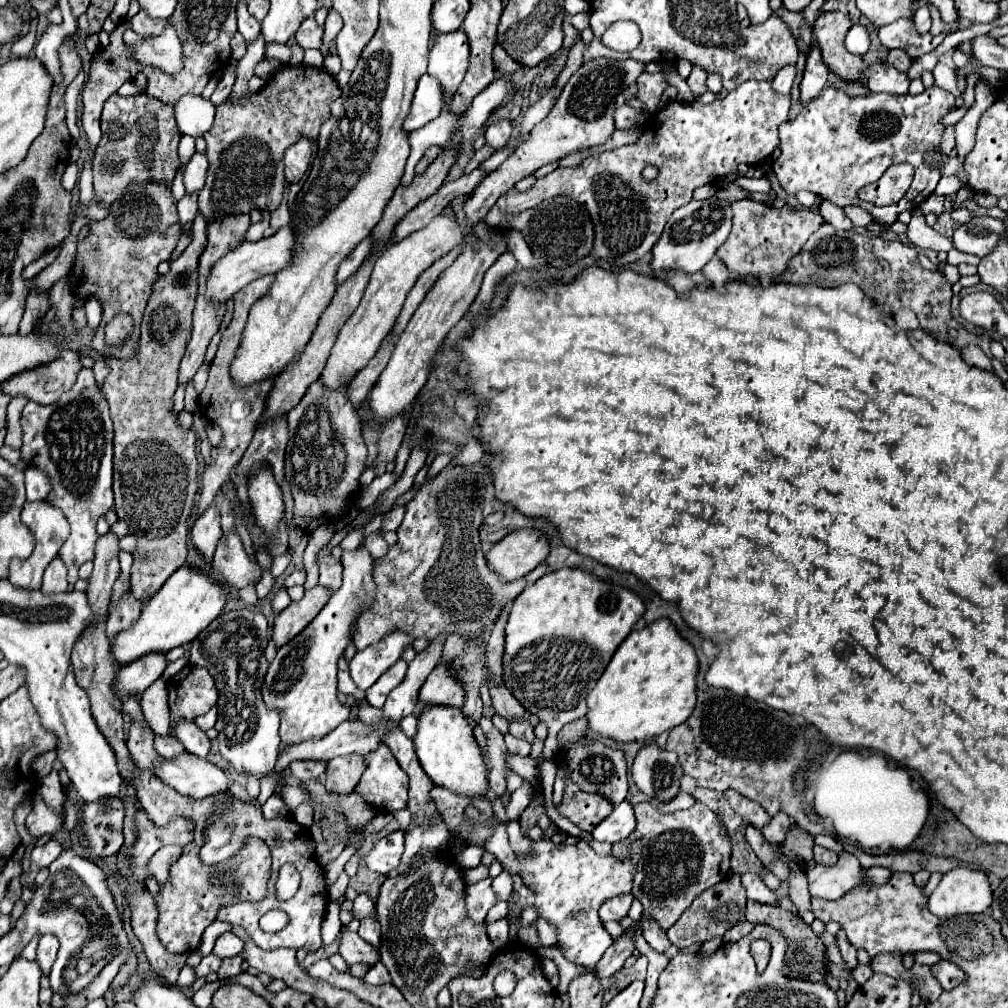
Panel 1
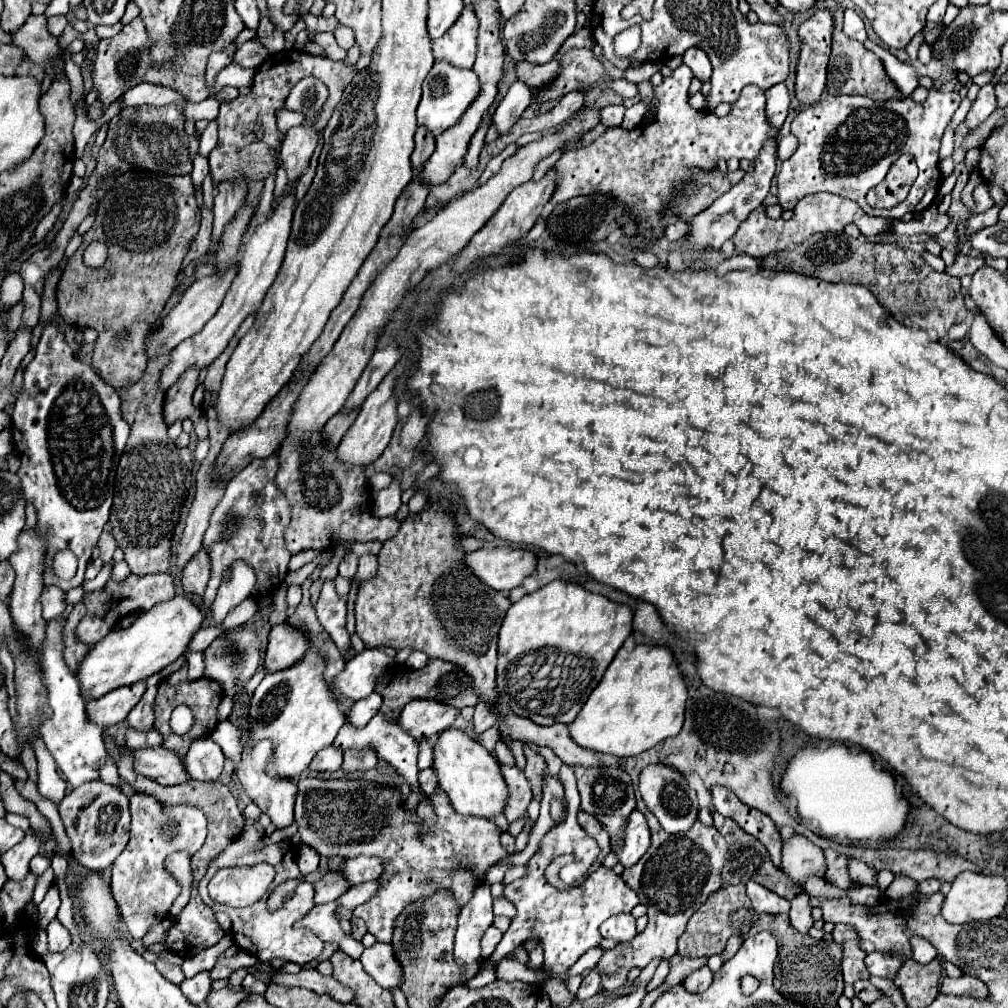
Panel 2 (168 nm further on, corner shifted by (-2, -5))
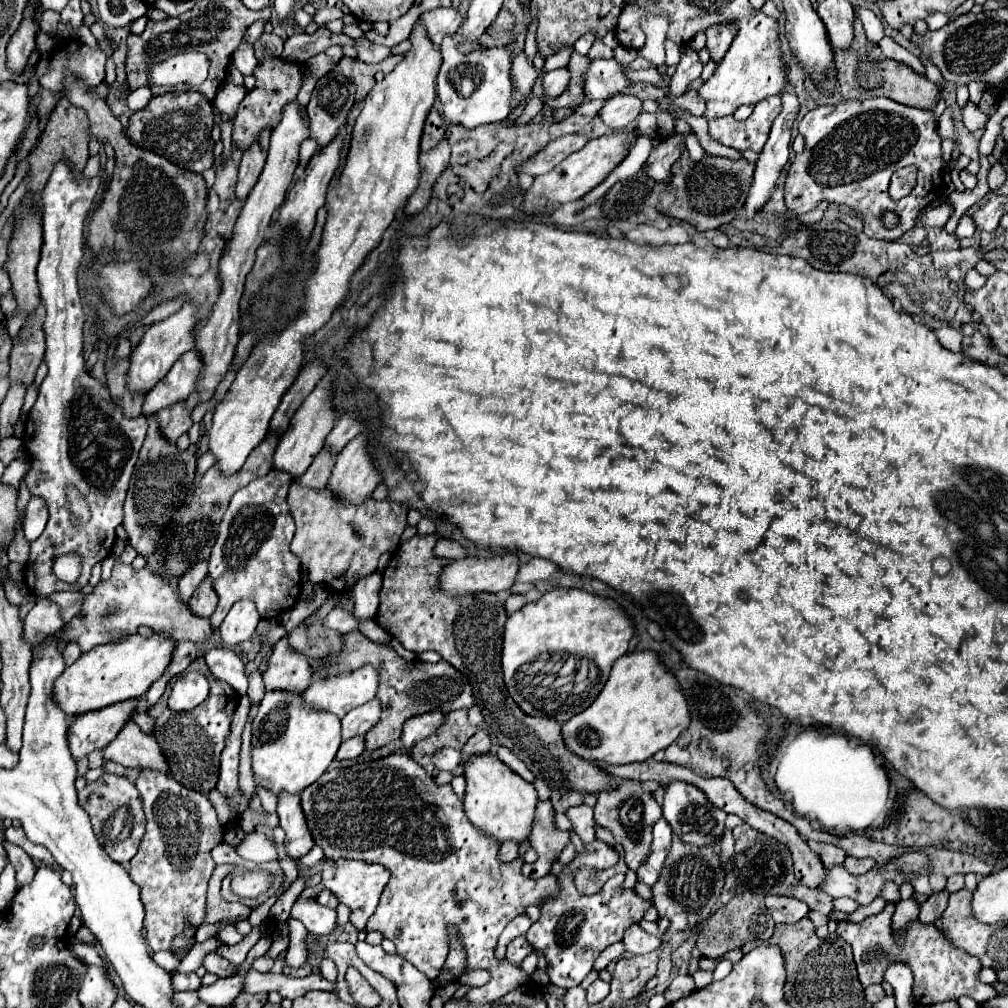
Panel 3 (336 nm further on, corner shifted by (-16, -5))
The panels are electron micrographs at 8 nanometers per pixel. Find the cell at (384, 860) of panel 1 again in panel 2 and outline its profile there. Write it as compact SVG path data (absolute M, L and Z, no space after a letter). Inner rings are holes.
M358 856L358 858L346 860L338 872L346 878L346 882L352 888L352 886L362 884L362 882L378 880L378 874L382 874L382 862L378 862L378 858Z

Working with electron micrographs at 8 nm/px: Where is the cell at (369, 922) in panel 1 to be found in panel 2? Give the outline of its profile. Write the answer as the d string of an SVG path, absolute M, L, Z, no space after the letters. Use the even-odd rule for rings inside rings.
M376 942L370 948L364 948L360 962L364 970L376 980L384 990L394 990L402 986L402 968L394 958L394 950L390 944Z

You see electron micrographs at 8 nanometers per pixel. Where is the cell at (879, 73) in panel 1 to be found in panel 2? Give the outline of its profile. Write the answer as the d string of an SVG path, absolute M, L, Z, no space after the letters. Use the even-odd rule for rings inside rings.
M866 40L864 46L866 46L866 50L874 52L878 58L882 58L884 70L888 70L886 74L890 76L890 80L898 86L898 90L900 90L904 96L910 96L910 94L920 86L920 84L918 84L918 74L916 74L916 70L914 70L910 64L900 62L894 54L890 54L886 48L874 44L872 40Z

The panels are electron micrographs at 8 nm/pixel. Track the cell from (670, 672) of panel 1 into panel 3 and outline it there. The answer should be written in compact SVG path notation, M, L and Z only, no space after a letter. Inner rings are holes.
M646 650L628 652L614 662L610 678L596 702L562 724L562 738L580 758L608 764L630 764L652 758L658 750L670 746L688 726L690 710L676 676L656 652Z

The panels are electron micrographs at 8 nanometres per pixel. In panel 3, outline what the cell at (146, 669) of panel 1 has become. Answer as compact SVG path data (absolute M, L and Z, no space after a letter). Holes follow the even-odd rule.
M140 698L128 702L116 702L116 706L108 706L108 710L92 710L72 720L68 730L68 744L74 758L88 756L90 752L108 746L118 730L130 720L130 714L138 708Z

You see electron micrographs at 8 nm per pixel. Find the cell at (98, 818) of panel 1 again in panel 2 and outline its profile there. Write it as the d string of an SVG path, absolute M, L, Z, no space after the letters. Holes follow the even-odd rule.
M102 780L86 782L64 796L64 800L58 804L58 812L72 842L72 854L90 870L106 870L128 844L130 810L128 798L122 794L120 786L110 786Z

